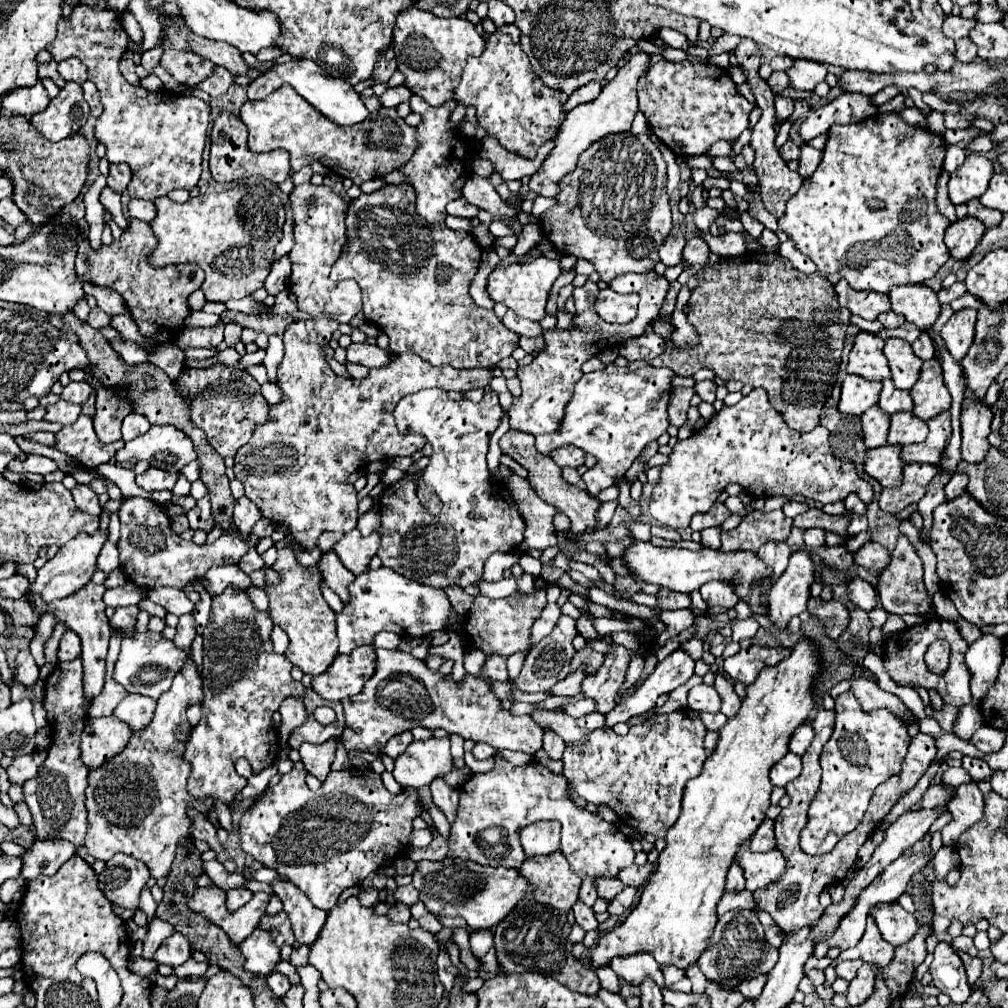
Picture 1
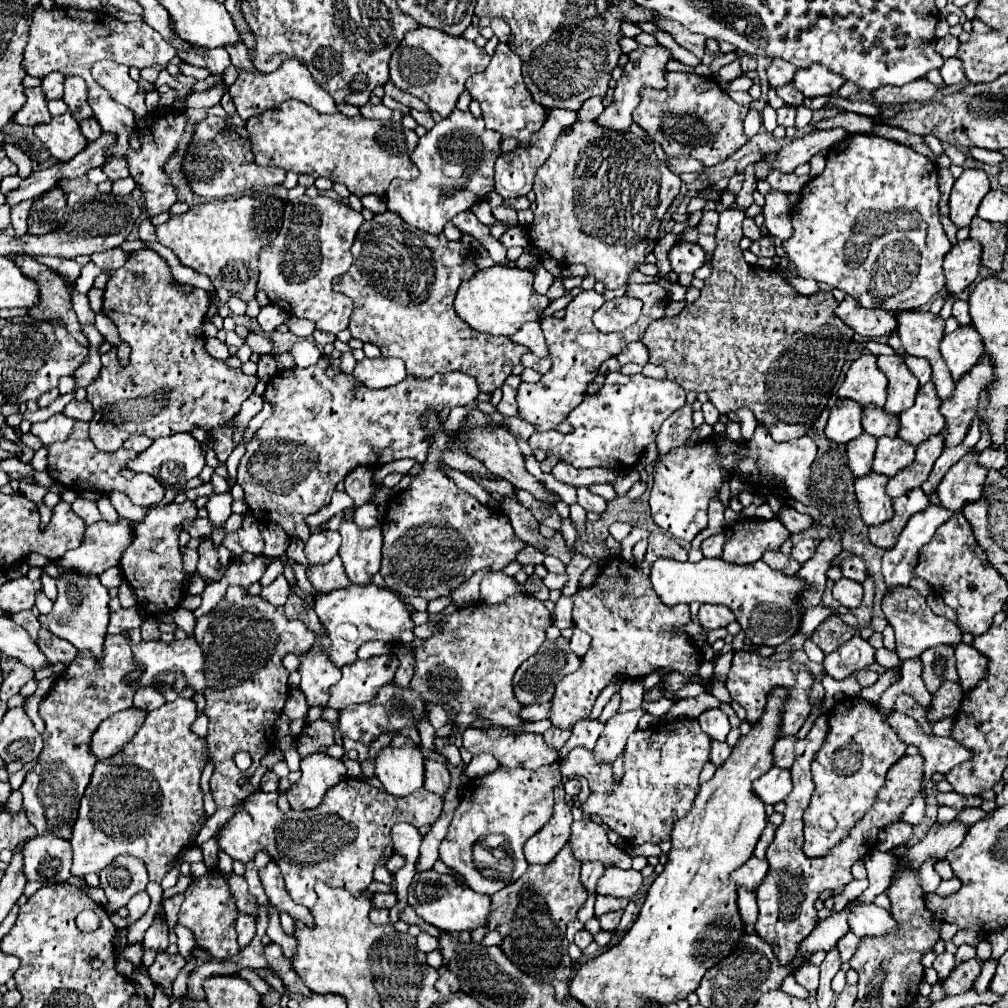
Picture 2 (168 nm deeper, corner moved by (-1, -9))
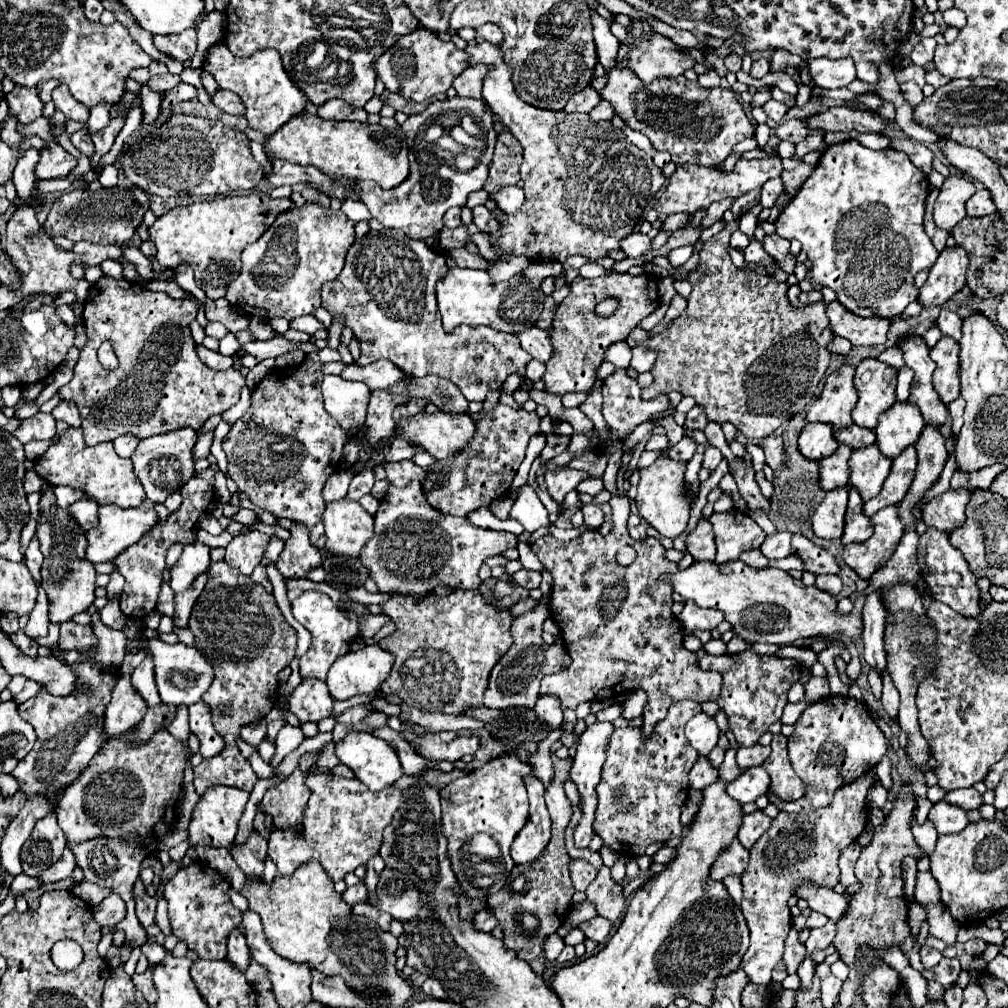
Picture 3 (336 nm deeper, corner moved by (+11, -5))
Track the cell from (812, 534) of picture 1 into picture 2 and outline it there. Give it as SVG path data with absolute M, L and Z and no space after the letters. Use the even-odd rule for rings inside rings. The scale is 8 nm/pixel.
M804 538L804 540L800 540L798 544L794 544L794 548L792 548L792 558L798 560L800 564L804 564L814 552L816 552L814 540L812 540L812 538Z

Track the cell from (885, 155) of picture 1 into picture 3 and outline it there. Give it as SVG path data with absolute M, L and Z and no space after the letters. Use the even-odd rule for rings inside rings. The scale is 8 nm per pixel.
M846 140L824 150L810 178L780 212L776 220L776 234L782 238L796 238L802 244L802 250L812 262L812 280L820 286L832 288L838 302L850 312L862 318L894 318L918 296L914 274L924 268L932 268L938 258L938 252L922 226L926 196L926 174L916 168L904 152L890 148L870 150L856 140Z

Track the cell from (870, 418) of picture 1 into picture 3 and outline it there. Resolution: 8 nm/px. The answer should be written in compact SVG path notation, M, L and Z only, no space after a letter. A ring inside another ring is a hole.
M840 444L832 456L828 456L820 462L820 488L824 492L848 484L850 454L852 452L848 452L848 448L844 448L844 444Z

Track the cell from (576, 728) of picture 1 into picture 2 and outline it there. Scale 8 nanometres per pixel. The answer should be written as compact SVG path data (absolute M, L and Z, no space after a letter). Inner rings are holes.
M514 594L500 604L476 602L472 606L458 608L454 614L450 614L446 618L440 614L432 614L430 620L440 622L442 626L446 624L446 626L442 632L436 632L434 636L430 636L422 646L414 648L416 672L410 682L412 690L418 690L424 698L424 702L436 702L448 712L476 712L478 716L486 718L488 722L502 724L508 728L520 728L520 726L528 724L528 720L524 720L520 716L524 706L516 700L510 680L514 678L514 672L518 670L518 666L526 658L536 654L536 650L546 640L546 628L552 624L552 618L550 618L550 612L546 610L546 606L534 596Z

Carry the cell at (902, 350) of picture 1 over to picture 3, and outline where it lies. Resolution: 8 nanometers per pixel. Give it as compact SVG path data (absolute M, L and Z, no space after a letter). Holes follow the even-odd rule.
M866 358L858 364L854 374L858 402L852 410L852 422L856 426L872 430L878 416L896 402L896 374L896 368L876 358Z

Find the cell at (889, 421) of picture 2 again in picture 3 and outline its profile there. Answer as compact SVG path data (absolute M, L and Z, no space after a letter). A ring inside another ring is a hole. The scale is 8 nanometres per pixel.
M854 424L840 430L840 432L834 432L834 438L840 442L840 444L846 444L850 446L852 450L858 450L858 448L866 448L870 444L876 442L876 436L872 430L864 430L864 428L856 428Z

